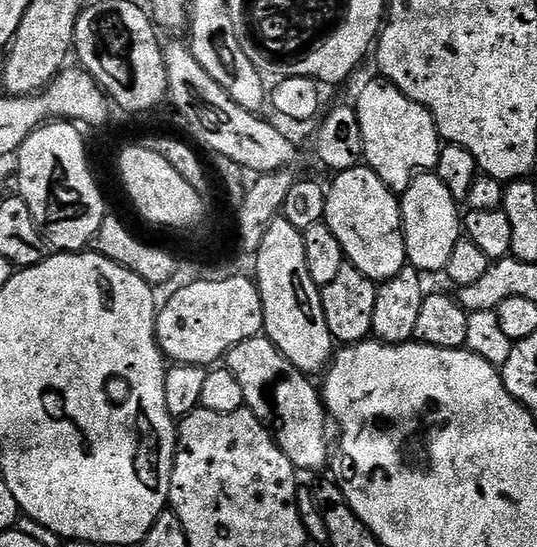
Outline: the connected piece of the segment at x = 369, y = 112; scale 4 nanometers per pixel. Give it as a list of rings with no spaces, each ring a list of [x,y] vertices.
[[[385,80],[377,81],[368,83],[356,101],[360,136],[364,136],[362,156],[365,165],[374,170],[390,190],[401,192],[410,187],[415,176],[437,167],[438,129],[428,111],[400,92],[400,88]]]

